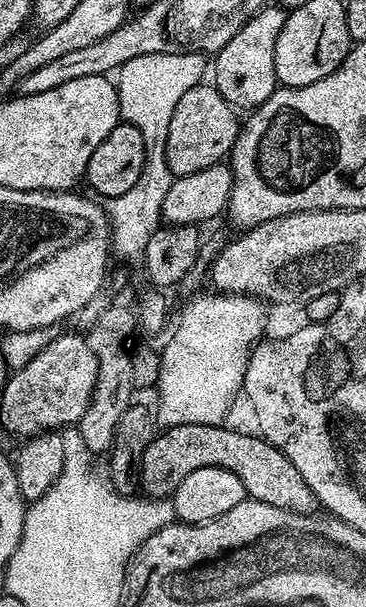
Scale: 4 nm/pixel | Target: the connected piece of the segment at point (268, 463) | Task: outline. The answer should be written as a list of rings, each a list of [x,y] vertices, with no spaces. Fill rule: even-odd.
[[[227,424],[218,425],[173,425],[157,432],[153,441],[149,443],[140,464],[140,483],[143,492],[152,499],[164,499],[176,492],[182,479],[190,475],[190,471],[198,471],[202,467],[218,467],[238,475],[244,484],[244,492],[251,500],[258,503],[270,503],[274,507],[289,509],[295,513],[317,512],[318,502],[314,491],[306,487],[306,479],[298,472],[298,467],[290,463],[288,456],[278,447],[264,440],[259,435],[251,437],[248,433],[239,433],[236,429],[227,429]]]

